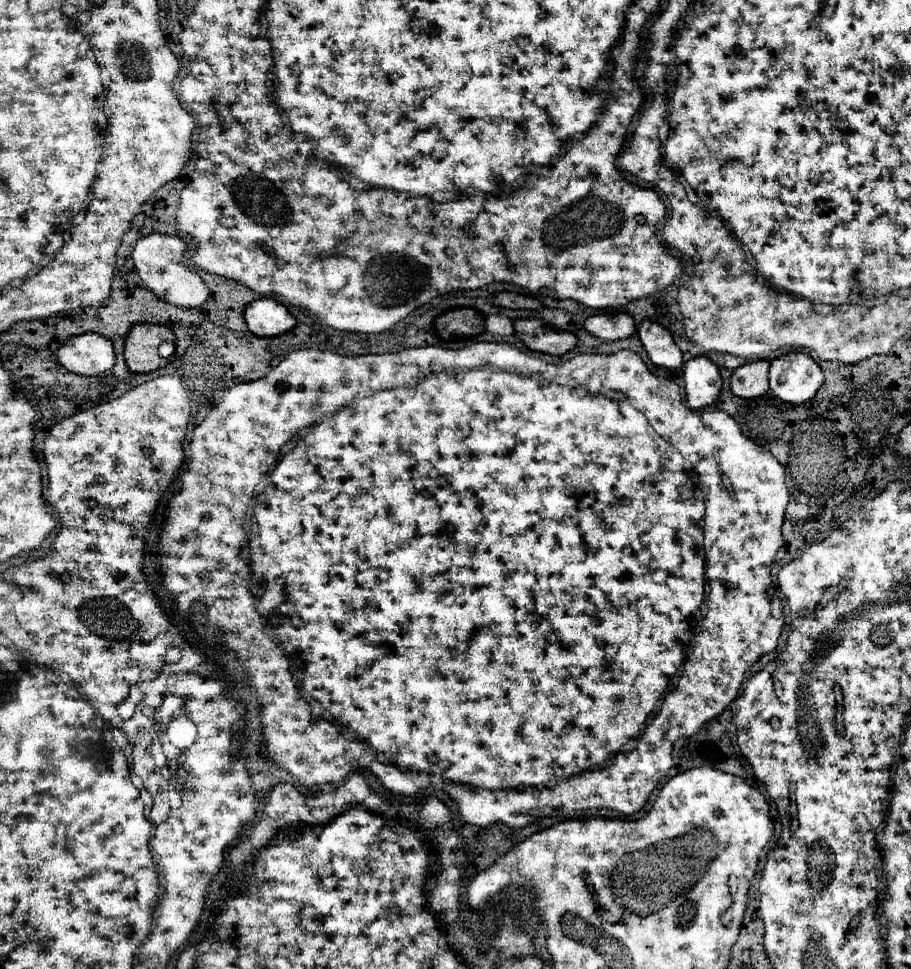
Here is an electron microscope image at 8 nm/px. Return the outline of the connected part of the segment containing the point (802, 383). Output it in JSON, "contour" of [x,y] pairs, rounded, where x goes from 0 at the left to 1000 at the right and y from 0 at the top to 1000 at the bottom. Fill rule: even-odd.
{"contour":[[[862,364],[846,373],[844,397],[862,416],[884,416],[903,397],[903,383],[886,364]]]}

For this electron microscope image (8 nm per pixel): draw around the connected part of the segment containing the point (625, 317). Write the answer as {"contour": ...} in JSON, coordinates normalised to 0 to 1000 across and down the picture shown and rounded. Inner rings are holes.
{"contour":[[[679,321],[679,323],[662,323],[662,325],[649,325],[642,331],[642,340],[664,352],[677,352],[677,350],[688,350],[697,346],[697,331],[690,323]]]}

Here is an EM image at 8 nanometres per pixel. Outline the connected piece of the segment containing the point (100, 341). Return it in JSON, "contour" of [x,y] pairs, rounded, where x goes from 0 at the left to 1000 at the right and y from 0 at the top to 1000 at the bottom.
{"contour":[[[106,344],[82,346],[63,362],[65,375],[85,387],[111,387],[126,377],[126,364],[120,350]]]}

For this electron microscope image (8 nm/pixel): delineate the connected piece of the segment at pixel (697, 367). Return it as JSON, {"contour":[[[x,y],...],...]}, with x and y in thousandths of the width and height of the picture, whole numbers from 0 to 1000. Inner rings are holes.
{"contour":[[[763,368],[750,381],[752,408],[759,422],[769,422],[787,414],[791,406],[791,387],[778,368]]]}

